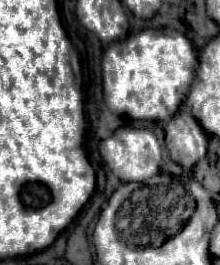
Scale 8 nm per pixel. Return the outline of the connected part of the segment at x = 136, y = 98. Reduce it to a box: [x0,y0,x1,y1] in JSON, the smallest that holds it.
[102,29,197,121]

